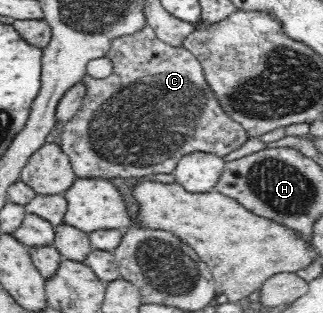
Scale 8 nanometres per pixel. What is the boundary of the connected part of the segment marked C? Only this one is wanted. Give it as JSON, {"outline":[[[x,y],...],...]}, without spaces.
{"outline":[[[149,26],[140,32],[113,40],[106,56],[112,64],[112,75],[104,79],[86,76],[87,95],[79,112],[63,123],[61,149],[68,155],[76,178],[140,178],[154,173],[172,173],[184,155],[202,151],[222,158],[239,149],[249,136],[230,119],[206,83],[201,63],[184,47],[163,43]]]}

